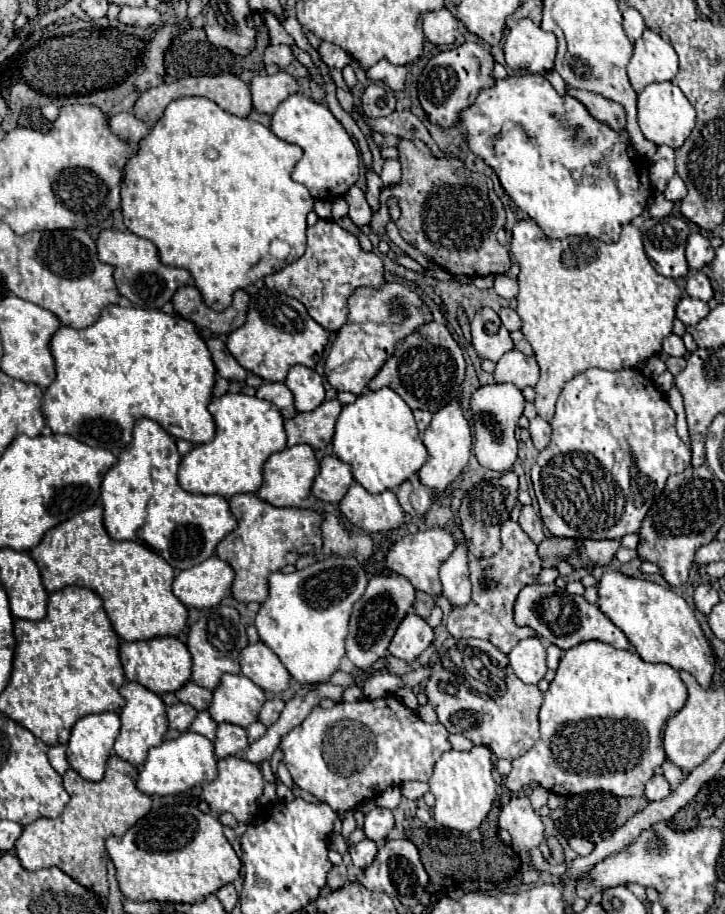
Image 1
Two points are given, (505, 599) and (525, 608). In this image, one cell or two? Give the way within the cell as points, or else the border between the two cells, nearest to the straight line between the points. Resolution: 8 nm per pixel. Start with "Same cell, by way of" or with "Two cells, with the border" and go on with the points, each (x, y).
Two cells, with the border (540, 584), (525, 586), (519, 592), (514, 607), (516, 623), (521, 626), (530, 626), (539, 634), (540, 638)

